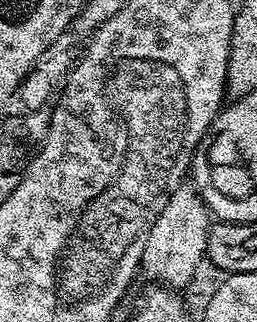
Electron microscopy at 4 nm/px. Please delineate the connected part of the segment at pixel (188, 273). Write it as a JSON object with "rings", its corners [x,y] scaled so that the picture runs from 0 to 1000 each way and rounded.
{"rings":[[[759,584],[681,587],[646,643],[630,643],[630,668],[599,680],[599,693],[553,739],[553,758],[537,773],[537,823],[549,823],[564,854],[595,860],[607,879],[739,870],[774,842],[778,811],[786,823],[798,807],[813,708],[813,655],[778,621],[778,606]]]}

